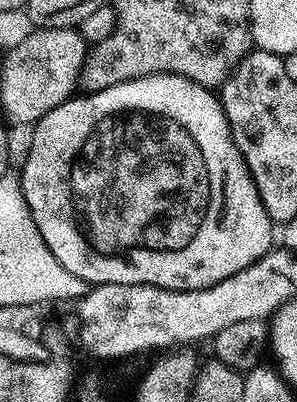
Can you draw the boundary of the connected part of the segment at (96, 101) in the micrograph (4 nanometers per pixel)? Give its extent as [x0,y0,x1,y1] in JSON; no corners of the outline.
[20,75,275,291]

